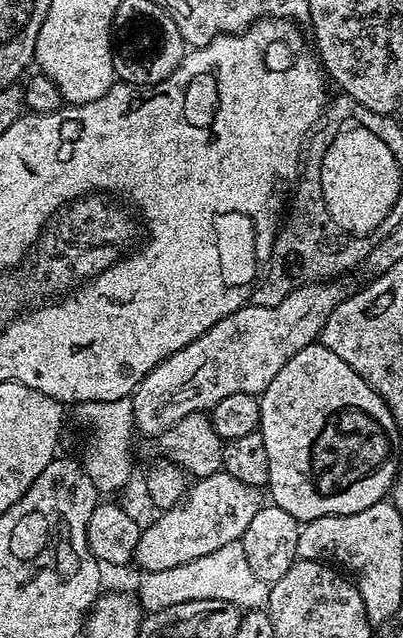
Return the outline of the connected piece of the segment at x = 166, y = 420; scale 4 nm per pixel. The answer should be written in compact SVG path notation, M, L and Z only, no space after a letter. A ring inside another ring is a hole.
M319 279L313 285L301 285L274 307L247 303L220 319L220 323L208 327L208 331L188 343L188 347L164 358L134 388L132 400L137 432L159 436L192 413L214 409L216 403L228 399L228 395L261 395L296 351L304 351L304 347L321 338L328 315L332 315L344 296L338 281L341 280Z

